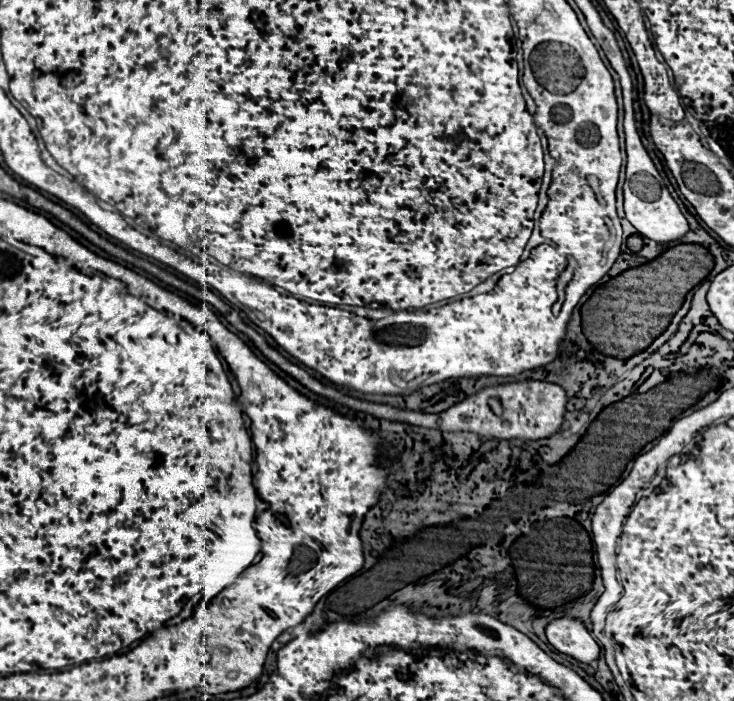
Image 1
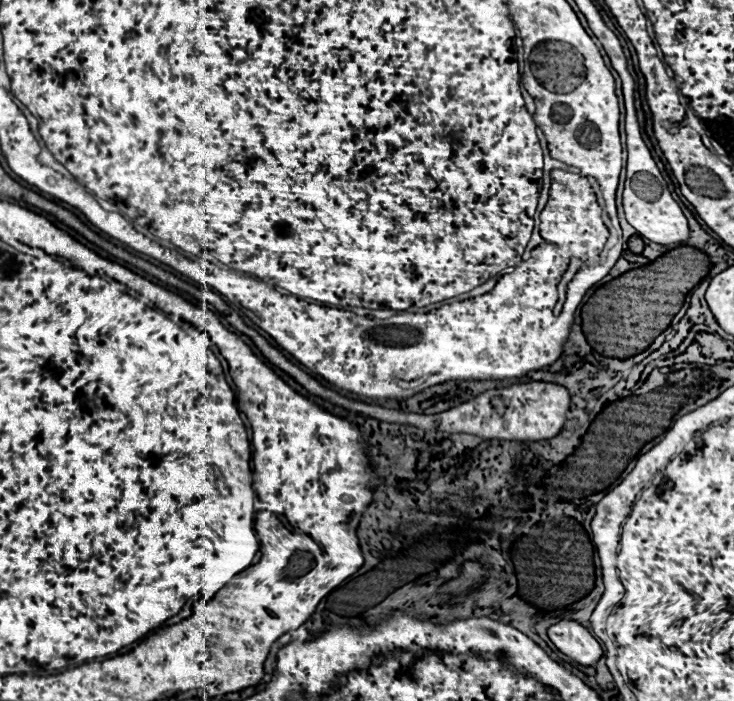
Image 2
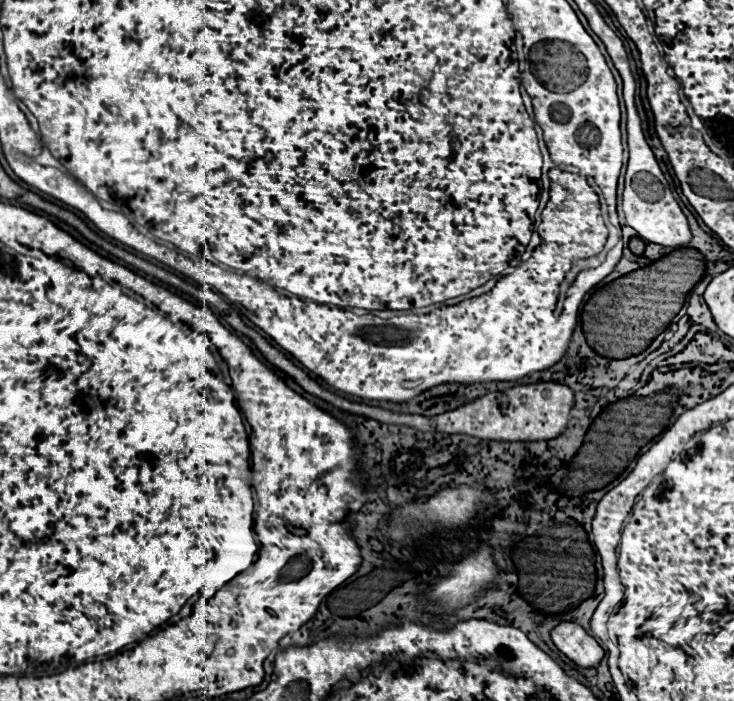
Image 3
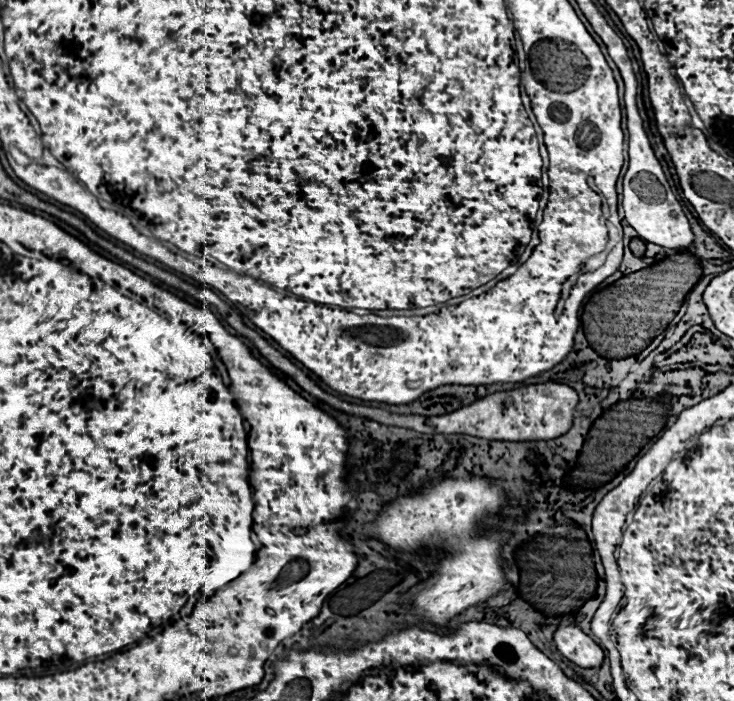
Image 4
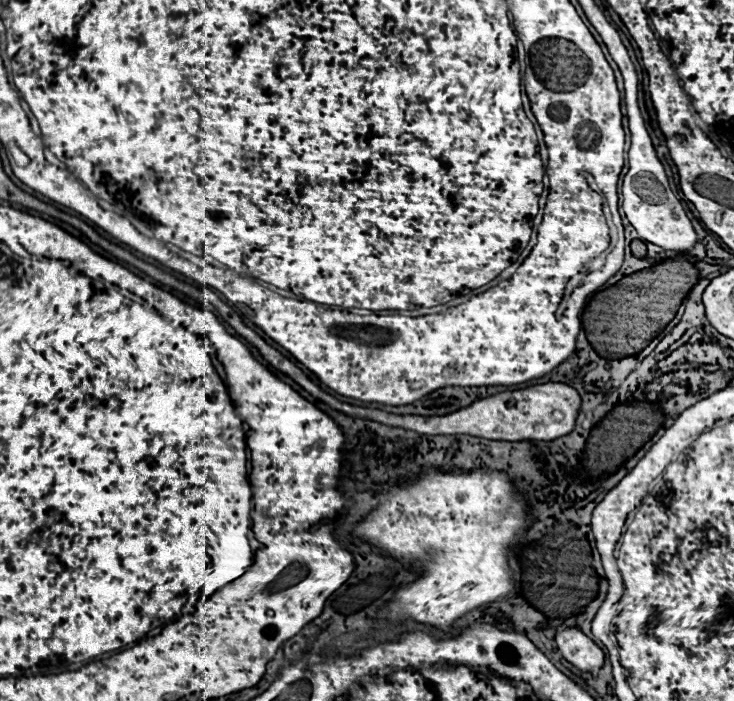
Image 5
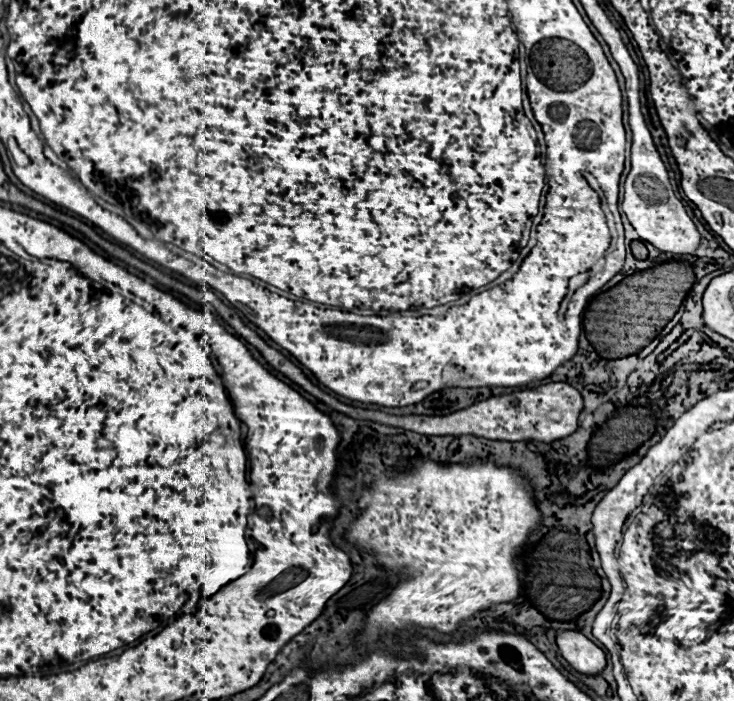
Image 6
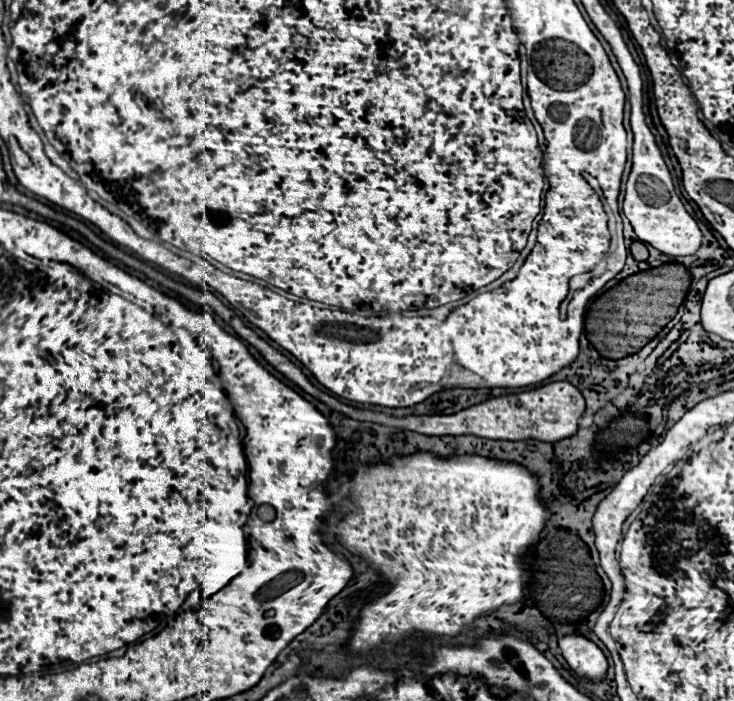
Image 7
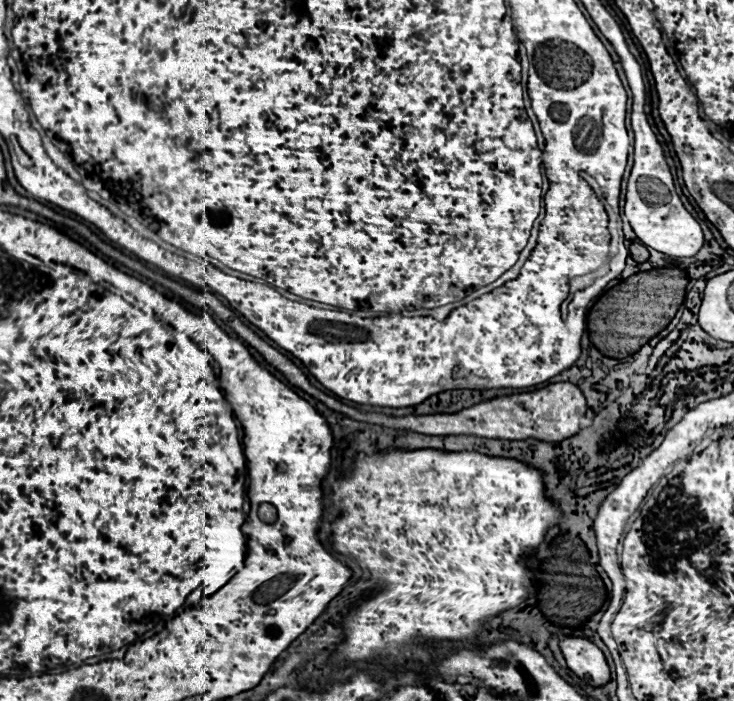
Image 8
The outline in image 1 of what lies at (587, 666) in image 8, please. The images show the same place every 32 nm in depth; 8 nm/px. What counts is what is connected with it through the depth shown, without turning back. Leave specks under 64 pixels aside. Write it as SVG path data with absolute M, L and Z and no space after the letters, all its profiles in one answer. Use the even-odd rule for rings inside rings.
M562 616L552 620L550 624L546 624L546 638L556 650L580 662L590 664L600 656L598 644L594 642L594 638L588 634L588 630L578 618Z

